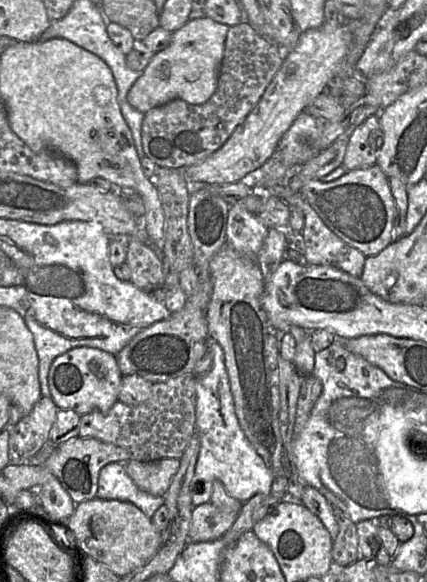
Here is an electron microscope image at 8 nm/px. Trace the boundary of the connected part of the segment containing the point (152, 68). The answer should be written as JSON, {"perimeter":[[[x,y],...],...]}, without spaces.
{"perimeter":[[[204,16],[189,20],[173,32],[168,46],[153,56],[130,89],[130,105],[145,114],[173,99],[180,99],[192,105],[207,102],[217,87],[228,29],[227,25]]]}

